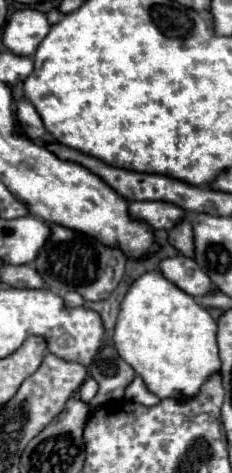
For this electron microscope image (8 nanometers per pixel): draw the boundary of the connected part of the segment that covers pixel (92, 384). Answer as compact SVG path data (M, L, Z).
M87 378L85 384L79 388L79 398L81 398L85 404L89 404L95 394L97 394L97 382L95 382L93 378Z

